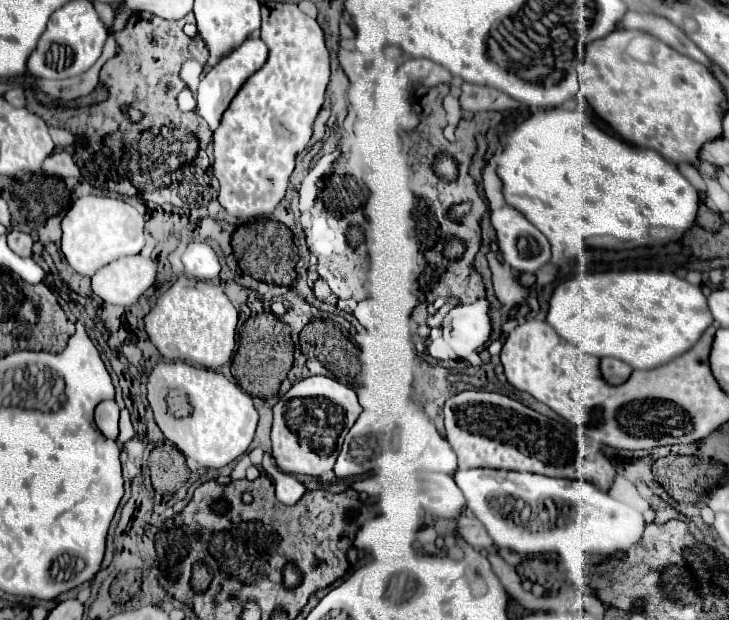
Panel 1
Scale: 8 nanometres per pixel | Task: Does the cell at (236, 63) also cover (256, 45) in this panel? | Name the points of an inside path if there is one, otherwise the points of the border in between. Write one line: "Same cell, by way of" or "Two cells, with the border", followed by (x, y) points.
Same cell, by way of (234, 61)

